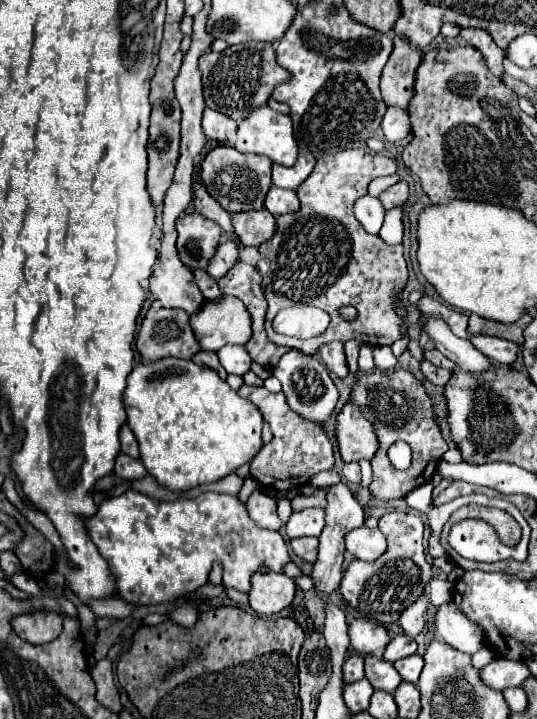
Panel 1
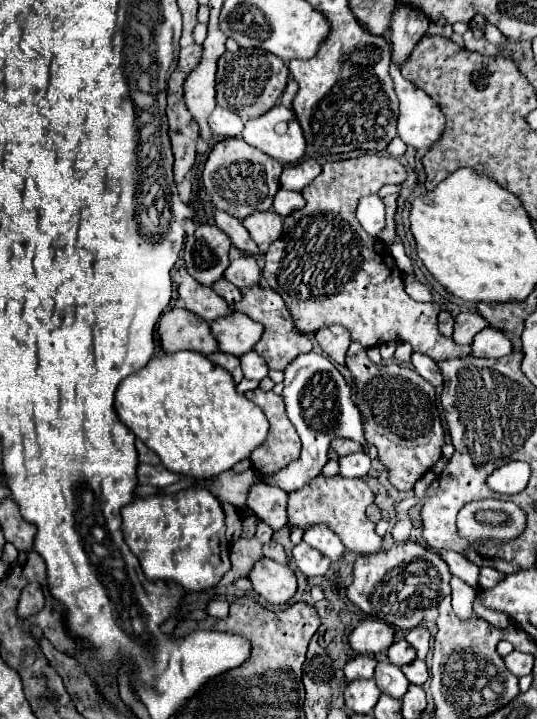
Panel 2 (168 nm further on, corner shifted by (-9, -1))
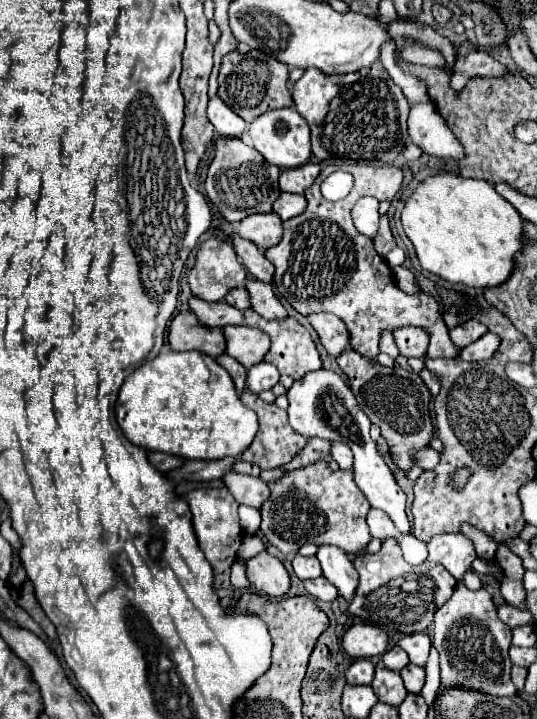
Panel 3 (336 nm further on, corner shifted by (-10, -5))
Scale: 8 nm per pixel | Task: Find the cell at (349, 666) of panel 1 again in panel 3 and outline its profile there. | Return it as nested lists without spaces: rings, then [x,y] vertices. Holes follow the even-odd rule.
[[[354,660],[346,670],[348,684],[370,684],[374,676],[374,664],[370,660]]]

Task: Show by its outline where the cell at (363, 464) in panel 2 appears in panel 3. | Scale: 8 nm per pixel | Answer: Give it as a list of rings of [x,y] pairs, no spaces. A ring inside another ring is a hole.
[[[334,440],[334,442],[330,442],[330,444],[332,444],[330,454],[332,454],[332,458],[340,464],[340,468],[352,468],[352,452],[350,452],[348,444],[338,442],[338,440]]]

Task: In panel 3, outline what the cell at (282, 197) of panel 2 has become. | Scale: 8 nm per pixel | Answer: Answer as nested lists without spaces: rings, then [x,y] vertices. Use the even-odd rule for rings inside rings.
[[[282,192],[278,196],[278,200],[274,202],[274,212],[282,218],[294,218],[298,214],[302,214],[306,210],[306,198],[302,194],[290,194],[290,192]]]

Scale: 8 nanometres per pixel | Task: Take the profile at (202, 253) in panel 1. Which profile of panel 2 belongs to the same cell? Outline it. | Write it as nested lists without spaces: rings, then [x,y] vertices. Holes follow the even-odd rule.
[[[201,224],[195,234],[185,238],[185,248],[183,248],[183,262],[187,272],[201,284],[209,286],[213,284],[213,280],[219,280],[223,276],[223,270],[229,266],[229,248],[231,248],[231,240],[229,236],[219,230],[213,224]]]

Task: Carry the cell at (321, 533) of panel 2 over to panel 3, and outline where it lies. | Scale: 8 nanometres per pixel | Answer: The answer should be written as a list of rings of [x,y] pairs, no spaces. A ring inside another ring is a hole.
[[[320,546],[316,558],[322,564],[324,578],[336,586],[338,596],[342,596],[344,600],[350,602],[358,588],[358,572],[352,566],[352,562],[348,560],[346,552],[342,552],[340,548],[334,548],[334,546]]]

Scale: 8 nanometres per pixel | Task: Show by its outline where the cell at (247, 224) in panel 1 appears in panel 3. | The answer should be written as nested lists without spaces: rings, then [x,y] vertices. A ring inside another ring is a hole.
[[[252,214],[240,220],[238,234],[250,242],[254,242],[258,248],[268,250],[274,244],[282,240],[282,220],[278,214]]]

